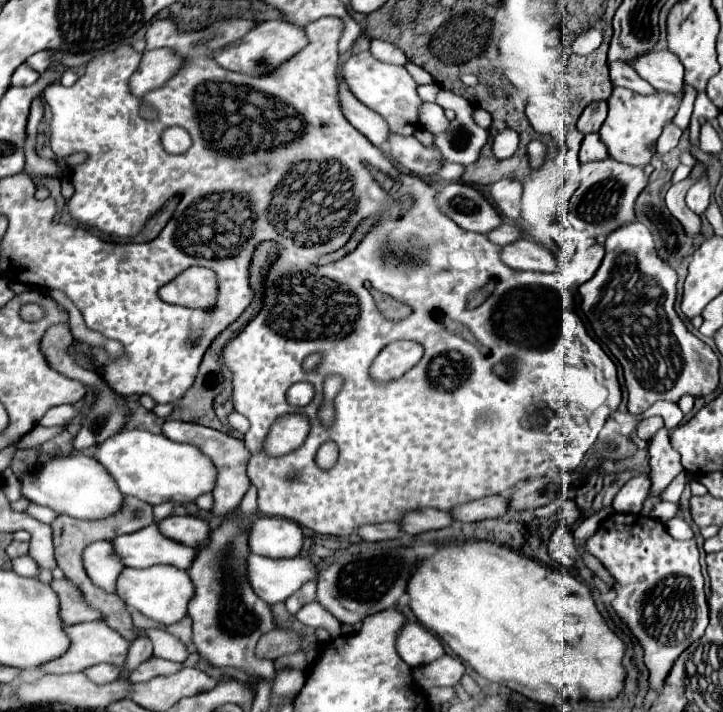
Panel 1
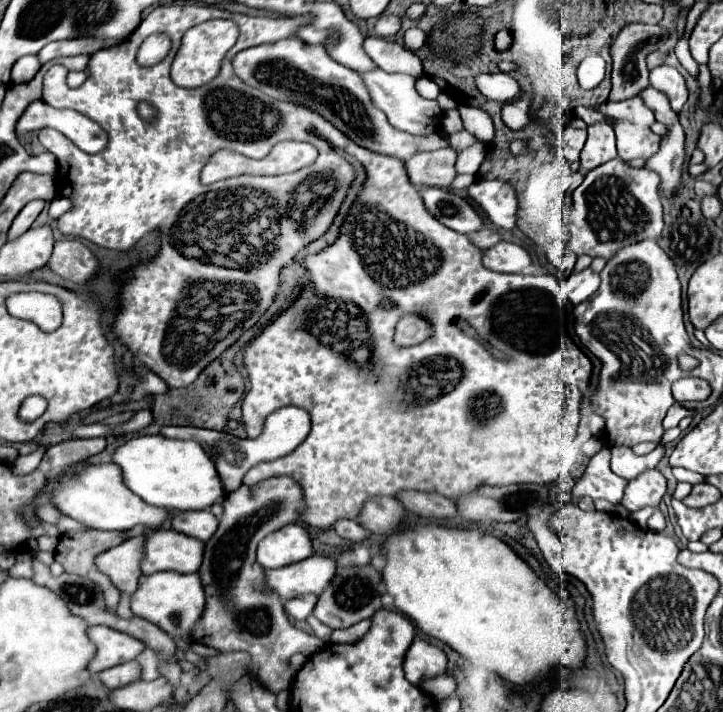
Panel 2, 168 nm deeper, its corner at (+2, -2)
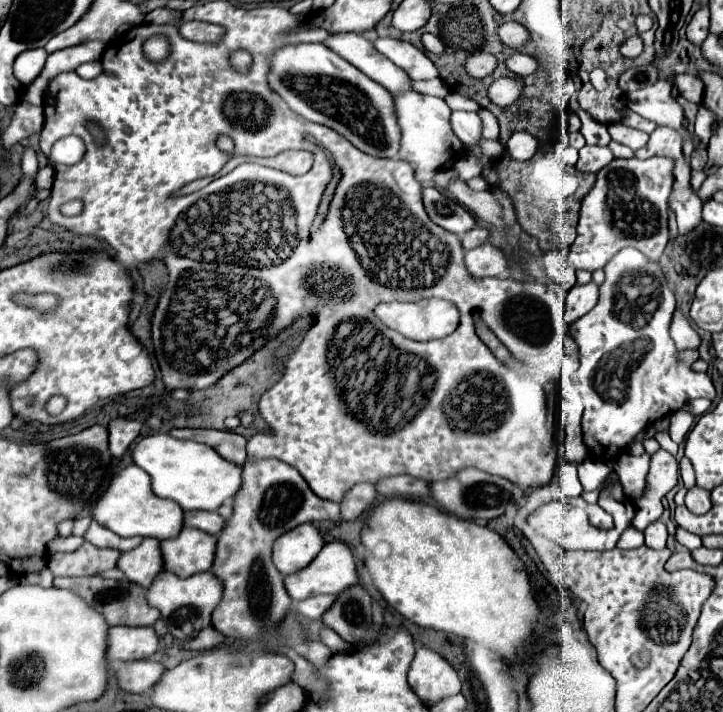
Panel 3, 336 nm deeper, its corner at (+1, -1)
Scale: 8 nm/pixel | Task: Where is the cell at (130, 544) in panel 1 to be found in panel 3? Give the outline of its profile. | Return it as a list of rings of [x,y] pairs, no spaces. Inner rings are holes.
[[[184,527],[178,537],[160,543],[164,555],[164,569],[178,577],[188,577],[212,569],[216,553],[216,535]]]

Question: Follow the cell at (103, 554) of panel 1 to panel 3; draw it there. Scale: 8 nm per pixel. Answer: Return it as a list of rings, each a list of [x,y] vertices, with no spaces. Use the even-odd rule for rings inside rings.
[[[146,537],[136,549],[120,555],[118,569],[124,571],[124,575],[130,581],[148,589],[150,583],[154,581],[156,573],[160,573],[164,569],[160,541],[154,537]]]

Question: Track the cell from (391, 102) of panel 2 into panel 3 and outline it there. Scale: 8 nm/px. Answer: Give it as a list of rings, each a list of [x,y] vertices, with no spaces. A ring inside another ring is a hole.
[[[408,91],[400,97],[394,97],[398,123],[402,127],[402,143],[400,143],[400,159],[412,163],[416,171],[440,171],[450,167],[450,163],[458,157],[464,157],[462,141],[450,129],[450,107],[440,97],[422,95],[416,91]]]

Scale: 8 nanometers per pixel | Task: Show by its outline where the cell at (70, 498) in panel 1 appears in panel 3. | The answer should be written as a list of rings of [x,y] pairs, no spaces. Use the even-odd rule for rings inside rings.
[[[130,465],[118,475],[114,475],[112,485],[106,489],[106,493],[98,499],[96,507],[92,507],[94,519],[108,527],[110,531],[118,533],[120,537],[154,537],[154,539],[172,539],[176,537],[184,527],[184,511],[180,505],[176,505],[170,499],[160,499],[152,493],[150,477],[140,467]]]

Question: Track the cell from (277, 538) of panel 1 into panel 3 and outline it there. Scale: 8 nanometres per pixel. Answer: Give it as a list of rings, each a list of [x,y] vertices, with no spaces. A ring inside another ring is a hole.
[[[302,523],[300,527],[284,533],[274,543],[274,565],[282,575],[292,575],[308,567],[314,557],[324,547],[320,531],[312,523]]]

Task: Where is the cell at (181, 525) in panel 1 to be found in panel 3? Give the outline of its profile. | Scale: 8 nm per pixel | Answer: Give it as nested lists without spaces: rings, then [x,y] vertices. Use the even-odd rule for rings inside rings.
[[[186,511],[184,513],[184,525],[186,527],[196,527],[196,529],[206,531],[210,535],[218,535],[220,529],[224,529],[226,521],[218,513],[210,513],[210,511]]]

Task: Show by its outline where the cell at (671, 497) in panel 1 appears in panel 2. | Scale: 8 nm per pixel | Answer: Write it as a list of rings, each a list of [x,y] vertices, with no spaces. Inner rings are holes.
[[[647,470],[627,484],[621,502],[629,512],[635,512],[643,506],[659,506],[663,494],[665,494],[663,474],[657,470]]]

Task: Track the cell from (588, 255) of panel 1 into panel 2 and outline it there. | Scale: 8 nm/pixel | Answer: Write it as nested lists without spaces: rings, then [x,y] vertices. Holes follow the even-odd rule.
[[[591,268],[569,274],[565,280],[565,288],[569,292],[571,304],[579,304],[579,302],[587,300],[589,296],[593,296],[595,290],[599,288],[599,282],[601,282],[599,274],[593,272]]]

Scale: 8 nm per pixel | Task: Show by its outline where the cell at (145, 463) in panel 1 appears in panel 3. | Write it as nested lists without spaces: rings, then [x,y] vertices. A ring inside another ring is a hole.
[[[158,433],[140,439],[132,451],[132,459],[152,477],[152,491],[158,497],[176,501],[184,511],[218,511],[218,507],[232,499],[242,485],[240,465],[224,461],[224,457],[204,443],[174,439],[170,433]]]

